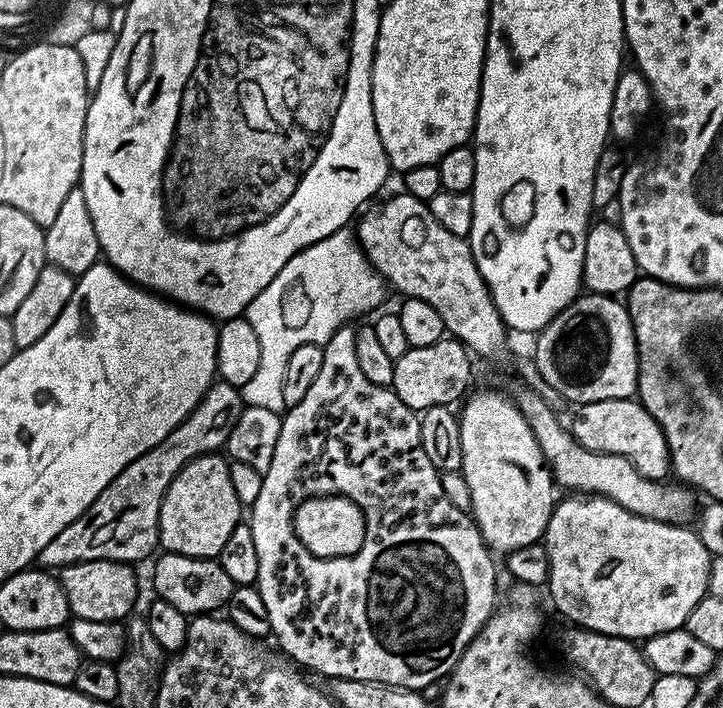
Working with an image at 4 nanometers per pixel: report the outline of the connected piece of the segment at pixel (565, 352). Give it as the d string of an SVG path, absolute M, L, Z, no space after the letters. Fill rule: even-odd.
M581 294L535 337L538 374L573 405L630 400L638 386L636 339L627 307L617 297Z

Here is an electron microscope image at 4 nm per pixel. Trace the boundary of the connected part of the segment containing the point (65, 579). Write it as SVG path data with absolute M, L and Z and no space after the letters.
M95 560L94 562L71 564L59 569L58 579L66 594L69 613L75 619L90 618L94 622L110 622L111 620L120 622L131 617L132 607L136 604L136 572L132 568L135 567L131 563L122 560Z

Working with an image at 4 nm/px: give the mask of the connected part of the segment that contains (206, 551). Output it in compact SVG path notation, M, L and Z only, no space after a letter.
M220 454L199 456L182 466L174 482L170 482L160 511L159 547L164 552L194 558L219 557L230 534L234 534L236 527L242 523L242 506L230 483L228 465L229 461Z

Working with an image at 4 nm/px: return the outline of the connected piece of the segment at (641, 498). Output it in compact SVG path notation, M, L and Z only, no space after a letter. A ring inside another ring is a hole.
M524 390L518 399L520 412L526 418L530 430L534 430L538 446L544 455L544 461L552 469L552 479L561 489L572 494L605 496L608 500L618 502L630 514L650 518L667 524L687 525L688 519L698 512L697 497L693 489L679 482L661 482L647 480L629 460L621 456L607 456L594 450L586 450L573 437L567 427L560 425L557 409L551 408L537 392Z

